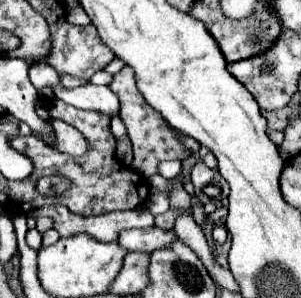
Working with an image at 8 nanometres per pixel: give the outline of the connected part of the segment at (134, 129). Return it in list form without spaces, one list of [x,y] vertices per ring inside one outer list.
[[[124,65],[114,77],[112,83],[108,85],[116,97],[120,99],[120,119],[126,125],[128,137],[132,141],[132,151],[134,151],[134,159],[130,163],[132,169],[136,169],[138,173],[142,173],[144,177],[150,177],[156,173],[156,165],[164,159],[186,159],[190,153],[182,147],[182,143],[176,139],[174,131],[166,127],[166,123],[162,121],[162,115],[156,115],[156,111],[152,111],[152,107],[148,107],[148,103],[144,103],[144,99],[140,99],[140,91],[136,91],[136,83],[134,83],[134,75],[132,69],[128,65]]]

